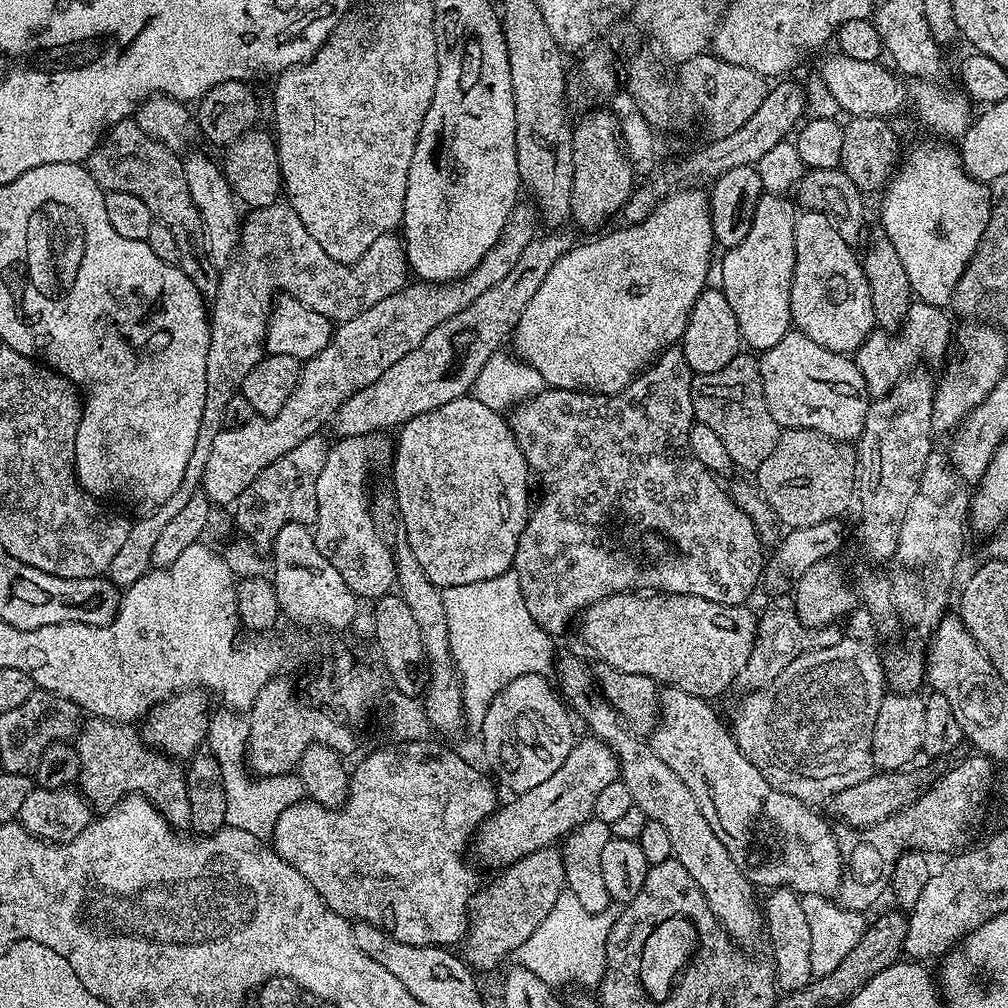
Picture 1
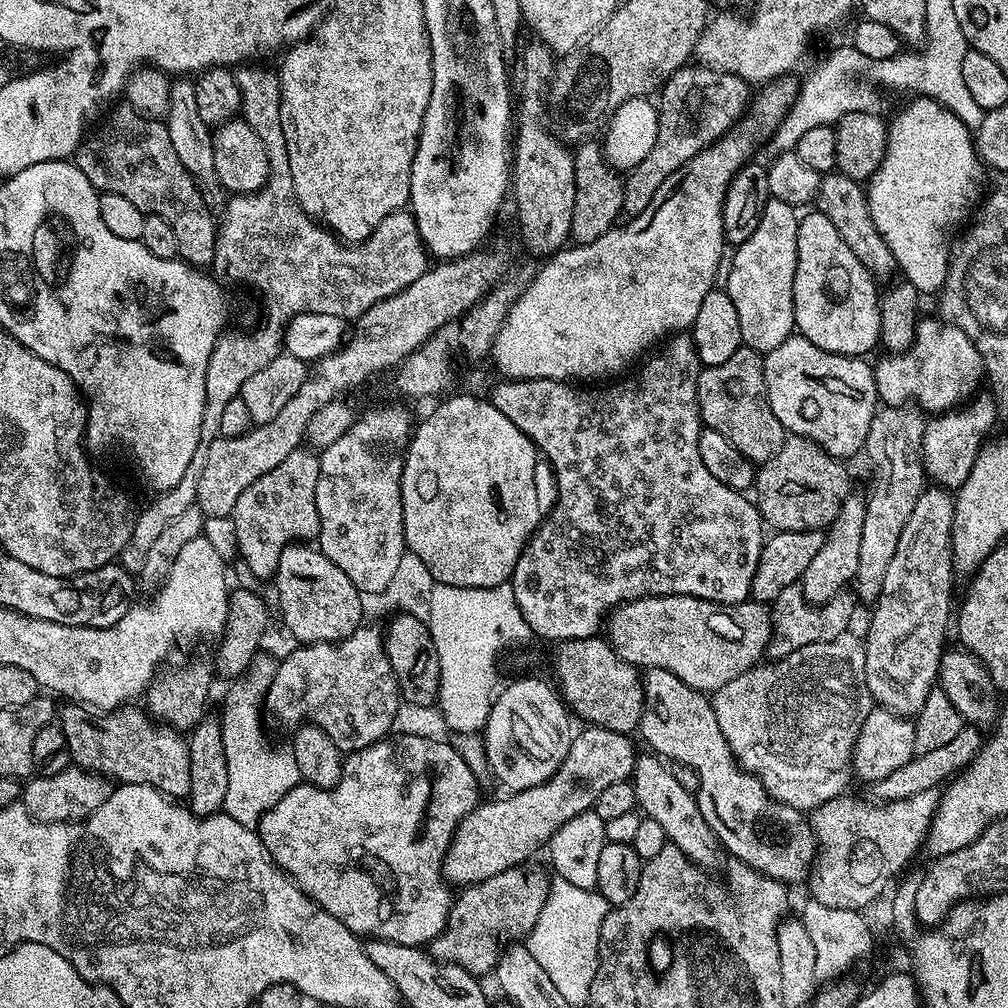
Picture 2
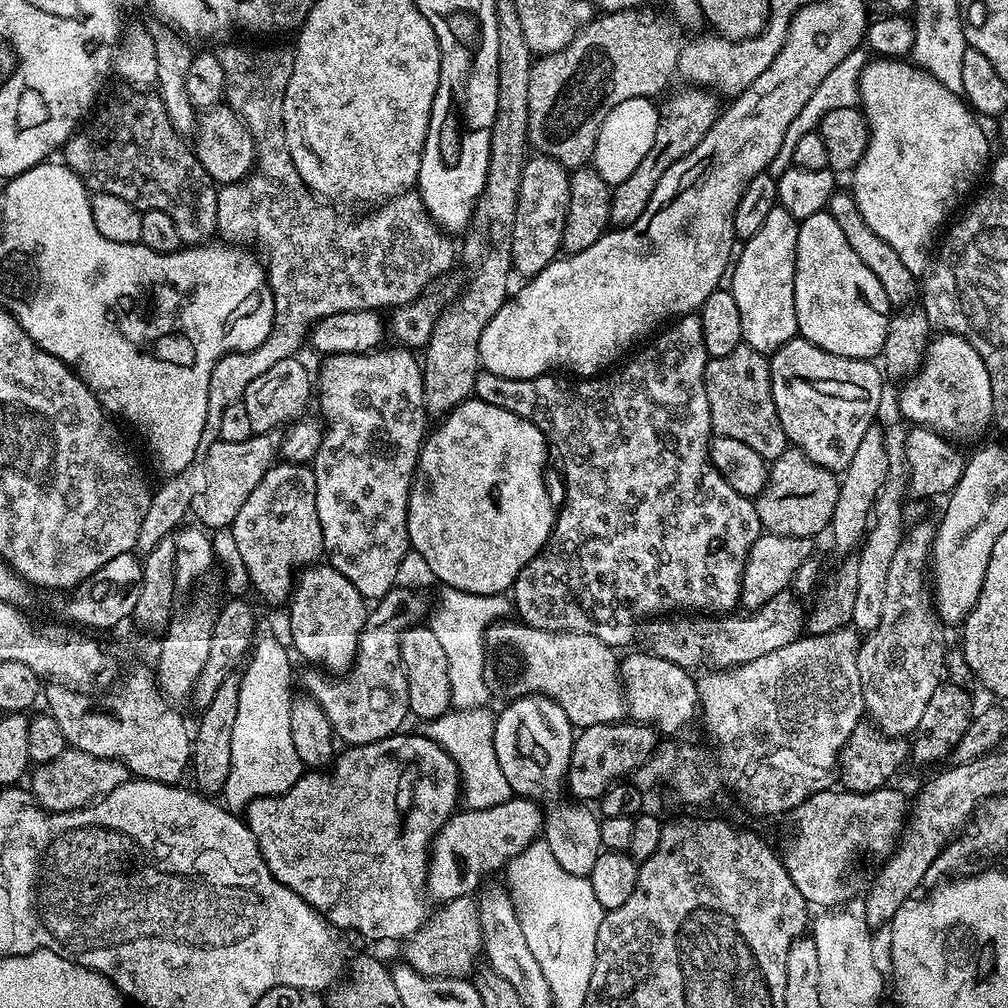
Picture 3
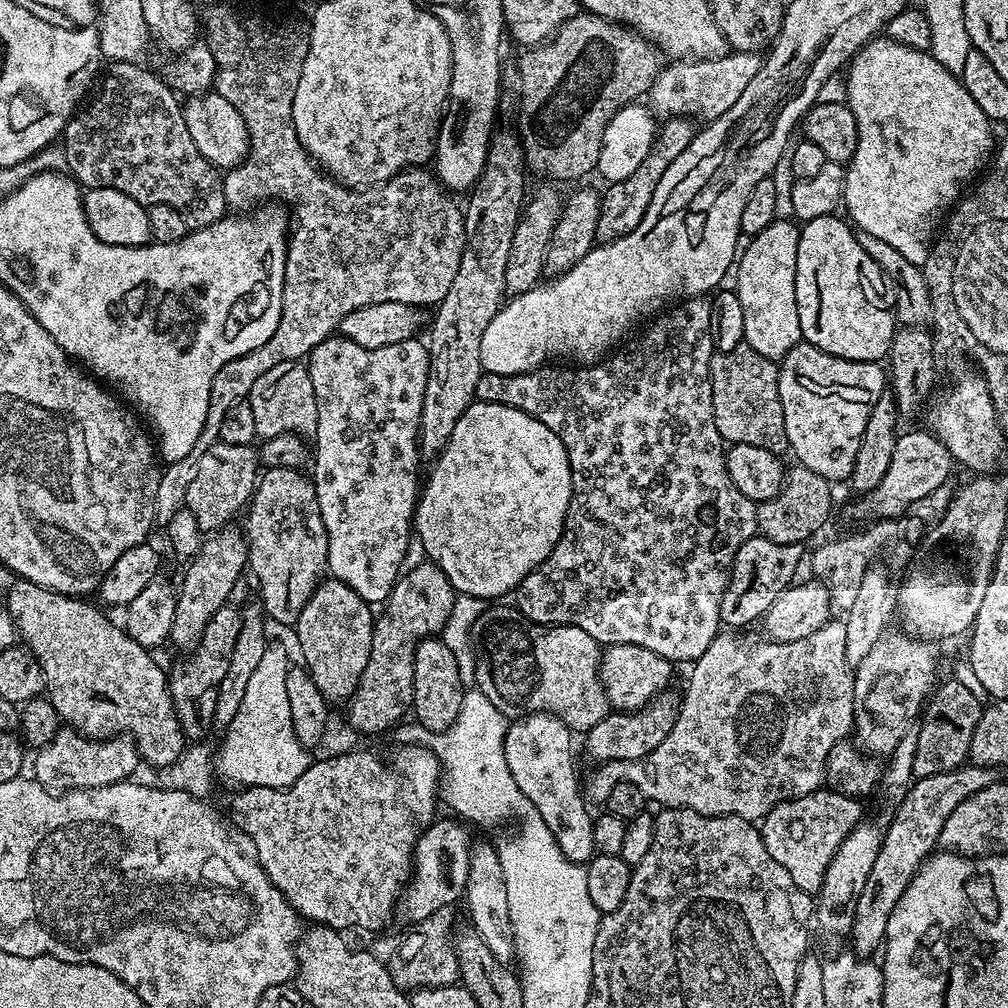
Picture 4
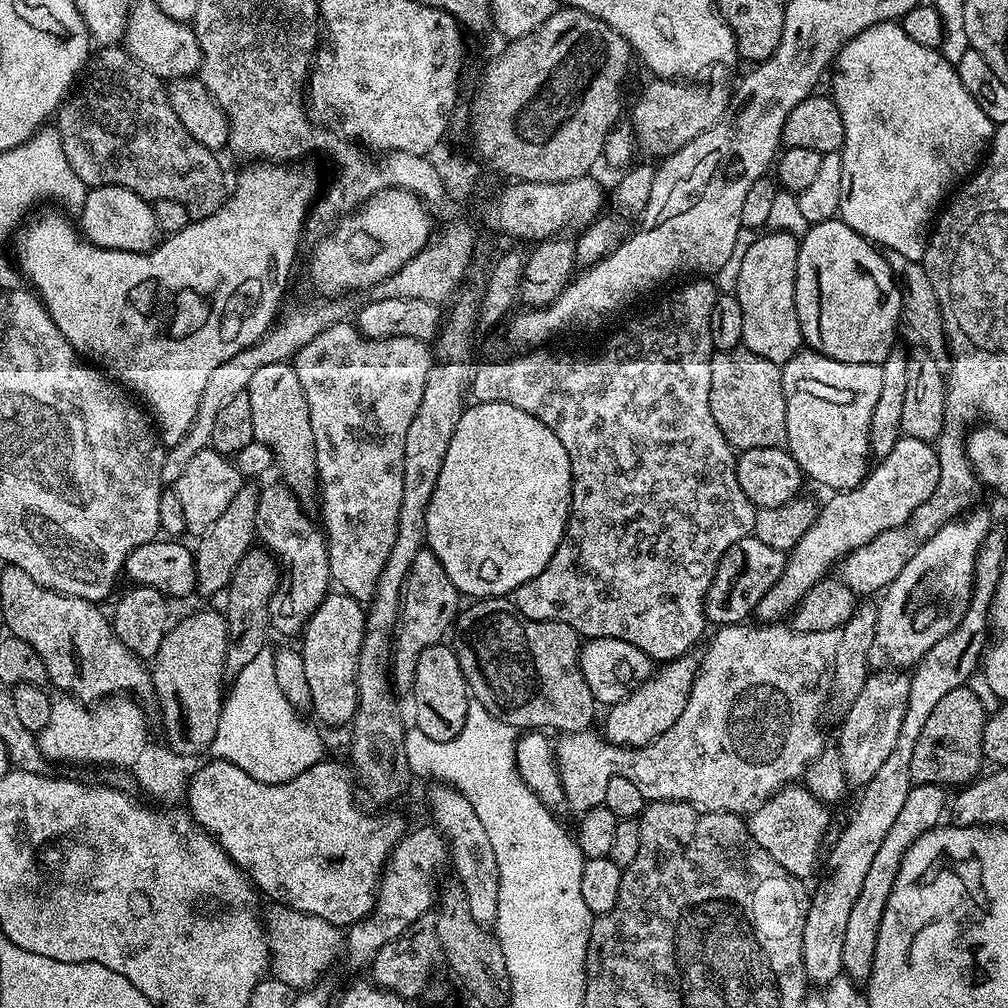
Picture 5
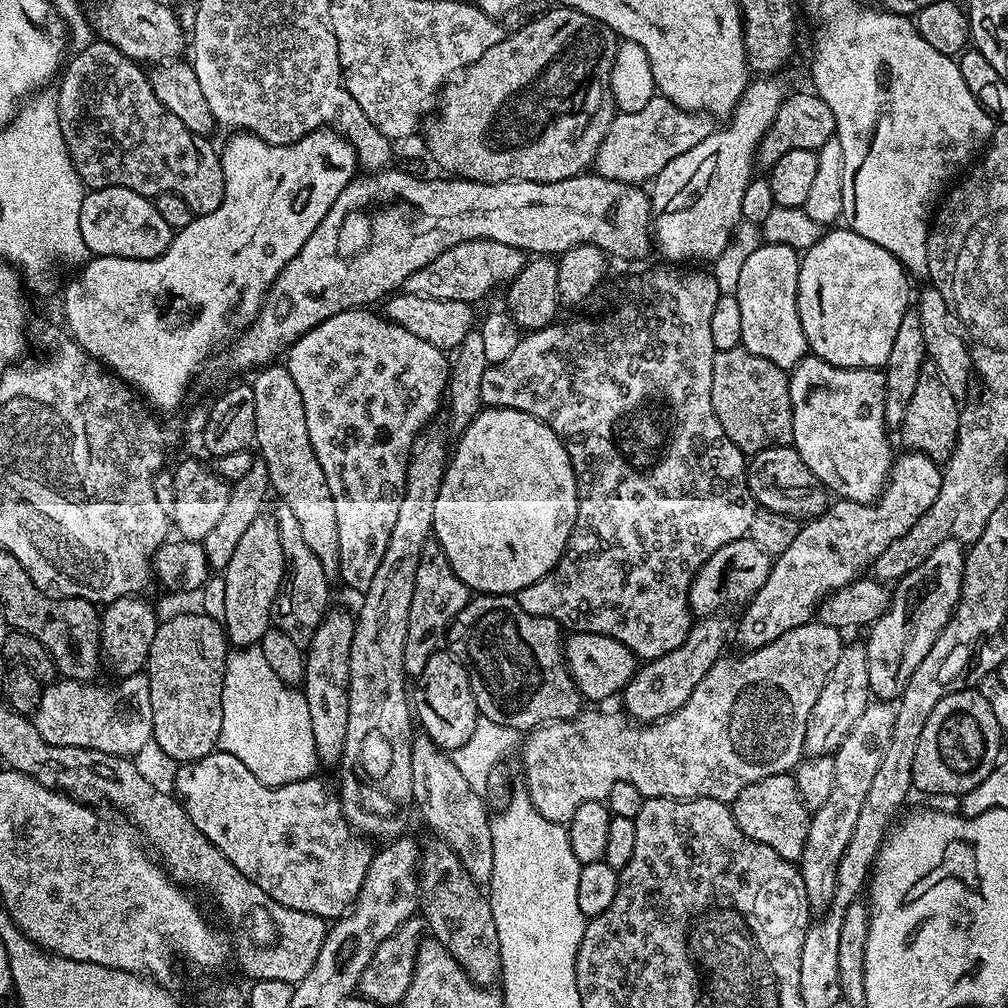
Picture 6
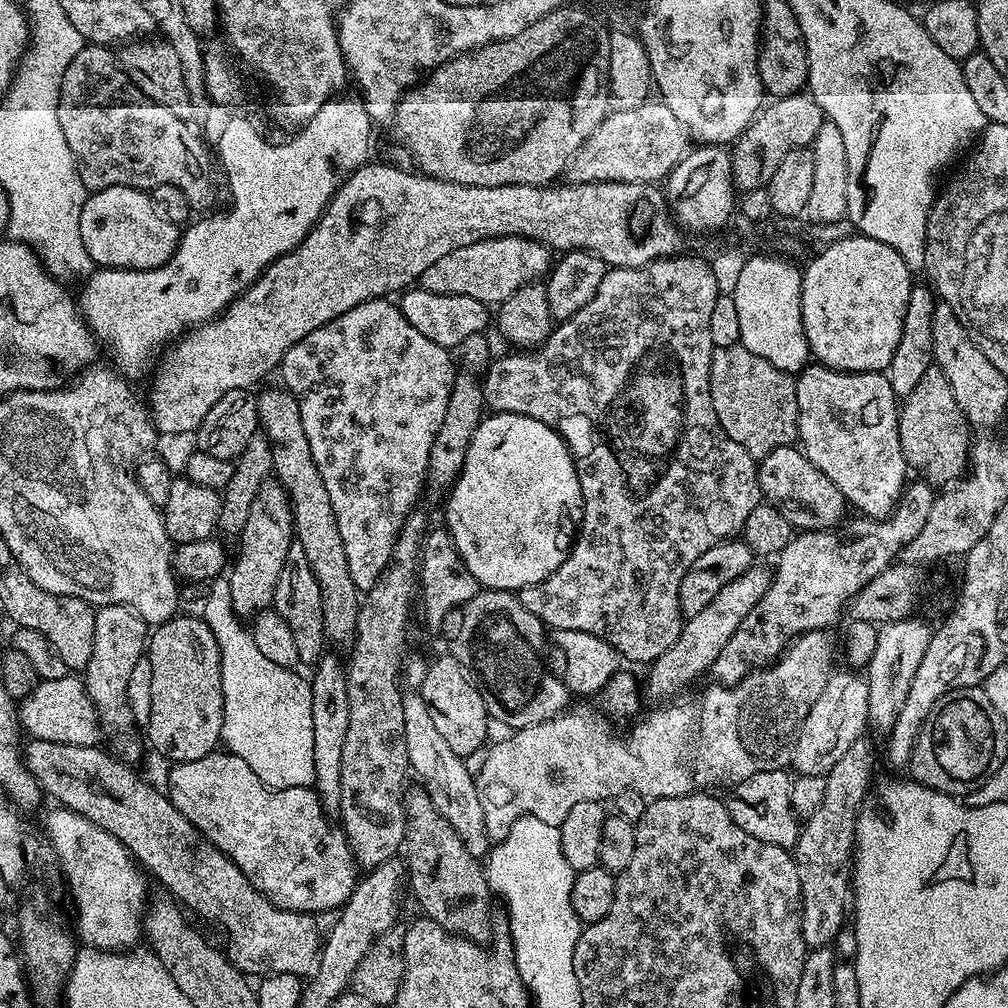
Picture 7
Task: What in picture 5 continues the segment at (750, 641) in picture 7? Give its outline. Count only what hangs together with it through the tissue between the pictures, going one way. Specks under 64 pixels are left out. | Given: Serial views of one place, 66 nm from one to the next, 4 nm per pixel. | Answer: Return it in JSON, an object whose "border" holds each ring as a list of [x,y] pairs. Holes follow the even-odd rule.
{"border":[[[901,435],[900,440],[894,442],[894,450],[890,450],[890,454],[883,456],[877,464],[880,465],[877,468],[875,465],[857,488],[833,491],[829,495],[832,497],[825,504],[819,505],[814,526],[810,526],[810,530],[806,530],[806,534],[802,536],[802,542],[798,542],[798,546],[794,546],[792,551],[787,553],[788,561],[782,570],[782,578],[778,578],[778,582],[774,582],[774,586],[766,594],[766,598],[762,598],[762,602],[758,602],[754,613],[755,619],[760,619],[757,621],[780,622],[791,617],[796,610],[796,605],[800,603],[800,599],[816,583],[825,579],[831,573],[828,571],[832,567],[833,571],[845,556],[866,546],[866,542],[878,538],[878,534],[882,534],[894,526],[905,524],[914,514],[914,510],[918,510],[918,506],[922,506],[922,502],[926,502],[926,498],[930,498],[930,494],[934,494],[934,486],[938,486],[940,462],[935,447],[927,440]]]}

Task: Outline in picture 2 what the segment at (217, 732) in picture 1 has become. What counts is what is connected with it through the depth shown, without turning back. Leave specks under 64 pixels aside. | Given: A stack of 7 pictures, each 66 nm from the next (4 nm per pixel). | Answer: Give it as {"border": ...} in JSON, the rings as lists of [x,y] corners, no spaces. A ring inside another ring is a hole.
{"border":[[[257,654],[256,657],[252,659],[252,665],[248,667],[247,672],[245,672],[243,676],[239,677],[239,679],[233,683],[236,685],[234,685],[233,688],[229,690],[228,697],[226,697],[224,700],[224,716],[221,715],[219,717],[220,729],[222,730],[222,746],[226,746],[226,766],[228,767],[228,773],[230,774],[228,788],[226,790],[226,802],[224,803],[222,812],[223,815],[234,818],[234,822],[242,822],[242,826],[246,826],[247,828],[251,829],[255,829],[257,825],[259,825],[262,816],[266,814],[268,810],[273,808],[274,805],[279,802],[279,800],[286,798],[286,794],[290,794],[290,790],[294,790],[297,784],[301,783],[298,762],[294,762],[294,754],[292,753],[291,747],[284,746],[284,748],[271,748],[271,746],[268,745],[267,738],[264,737],[264,728],[262,725],[260,725],[260,712],[262,716],[262,709],[265,707],[265,696],[268,693],[270,682],[276,673],[276,665],[278,663],[277,657],[274,658],[272,656],[264,655],[265,654]]]}

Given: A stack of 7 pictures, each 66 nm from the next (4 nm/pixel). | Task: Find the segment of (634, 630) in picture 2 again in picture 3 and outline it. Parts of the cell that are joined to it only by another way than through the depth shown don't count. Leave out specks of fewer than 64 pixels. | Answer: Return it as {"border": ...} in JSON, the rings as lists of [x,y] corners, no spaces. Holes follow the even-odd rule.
{"border":[[[785,590],[774,598],[770,598],[770,602],[766,602],[766,606],[740,614],[744,616],[724,614],[719,618],[713,618],[708,614],[672,614],[667,618],[654,618],[644,626],[646,627],[645,630],[643,627],[642,640],[644,636],[645,642],[648,643],[645,645],[655,656],[666,658],[670,662],[689,670],[696,670],[699,664],[704,663],[708,663],[708,666],[716,670],[733,668],[739,664],[754,662],[754,658],[762,658],[762,654],[770,654],[790,642],[799,640],[806,628],[806,608],[805,605],[802,606],[800,603],[802,603],[802,600],[799,595]]]}

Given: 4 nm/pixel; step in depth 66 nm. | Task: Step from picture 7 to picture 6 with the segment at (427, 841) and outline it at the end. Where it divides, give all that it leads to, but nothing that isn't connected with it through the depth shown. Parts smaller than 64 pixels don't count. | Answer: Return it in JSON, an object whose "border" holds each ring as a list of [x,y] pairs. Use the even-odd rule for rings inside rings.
{"border":[[[436,838],[433,844],[424,844],[420,853],[420,867],[418,875],[420,878],[420,907],[422,919],[430,933],[431,939],[438,941],[441,946],[452,955],[462,966],[462,970],[476,984],[492,986],[500,980],[500,947],[498,946],[498,930],[494,930],[494,914],[488,905],[487,895],[482,891],[481,885],[466,874],[466,866],[450,850],[450,846],[444,841]]]}

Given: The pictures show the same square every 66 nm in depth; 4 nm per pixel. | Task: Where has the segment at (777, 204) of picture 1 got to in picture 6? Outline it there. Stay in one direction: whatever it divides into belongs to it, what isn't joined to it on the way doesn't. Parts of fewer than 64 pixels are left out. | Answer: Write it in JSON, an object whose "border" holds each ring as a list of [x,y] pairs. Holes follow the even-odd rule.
{"border":[[[760,243],[758,250],[746,258],[742,271],[738,273],[738,306],[742,313],[741,345],[750,354],[758,354],[758,358],[766,358],[766,362],[774,362],[774,366],[791,370],[799,360],[803,360],[809,351],[806,334],[802,330],[802,322],[798,318],[798,270],[801,253],[786,245]]]}

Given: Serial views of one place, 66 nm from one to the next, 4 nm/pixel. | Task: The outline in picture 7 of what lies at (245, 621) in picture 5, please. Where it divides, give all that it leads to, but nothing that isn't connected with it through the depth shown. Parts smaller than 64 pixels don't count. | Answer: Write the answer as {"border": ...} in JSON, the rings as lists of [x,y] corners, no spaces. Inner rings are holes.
{"border":[[[270,478],[262,482],[258,498],[254,498],[250,514],[246,514],[246,522],[238,534],[238,540],[240,540],[240,549],[236,552],[236,561],[233,564],[231,561],[230,571],[227,573],[230,598],[237,616],[252,618],[272,604],[278,578],[282,574],[282,566],[294,542],[292,504],[288,501],[286,490],[280,485],[279,480]]]}

